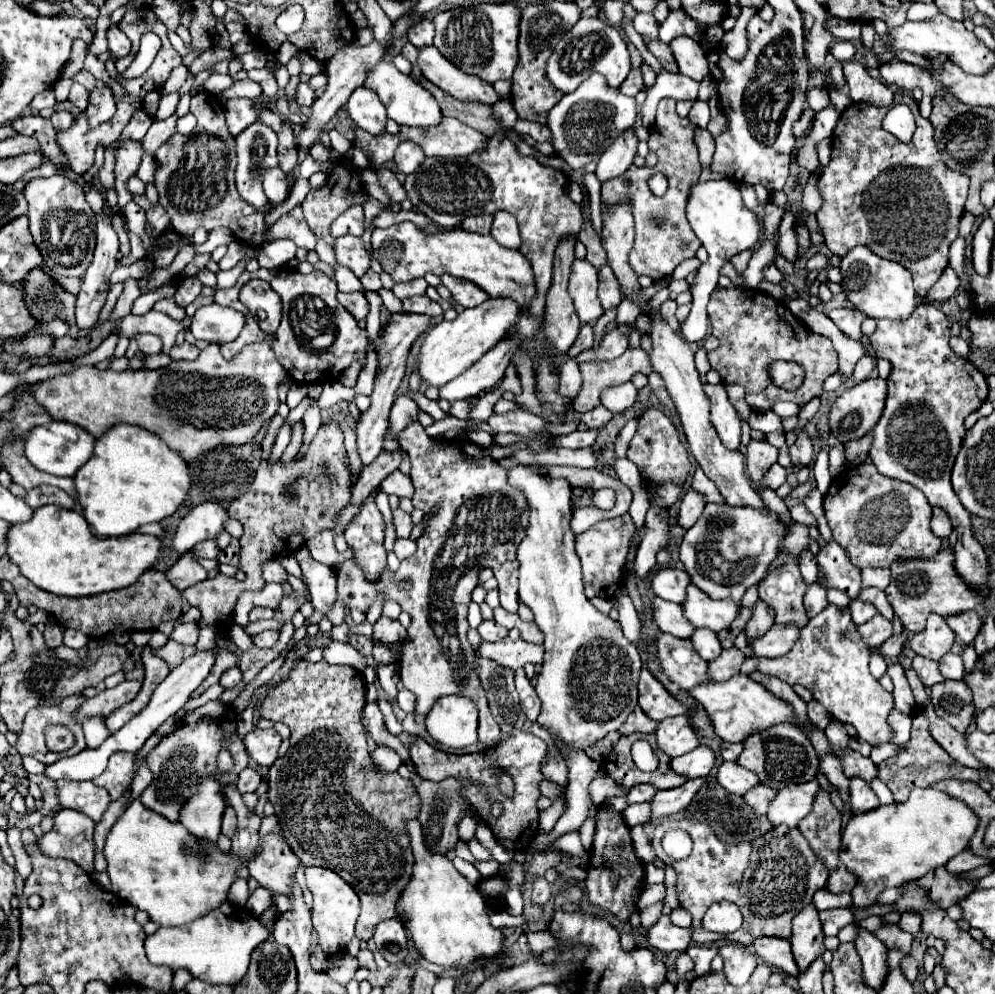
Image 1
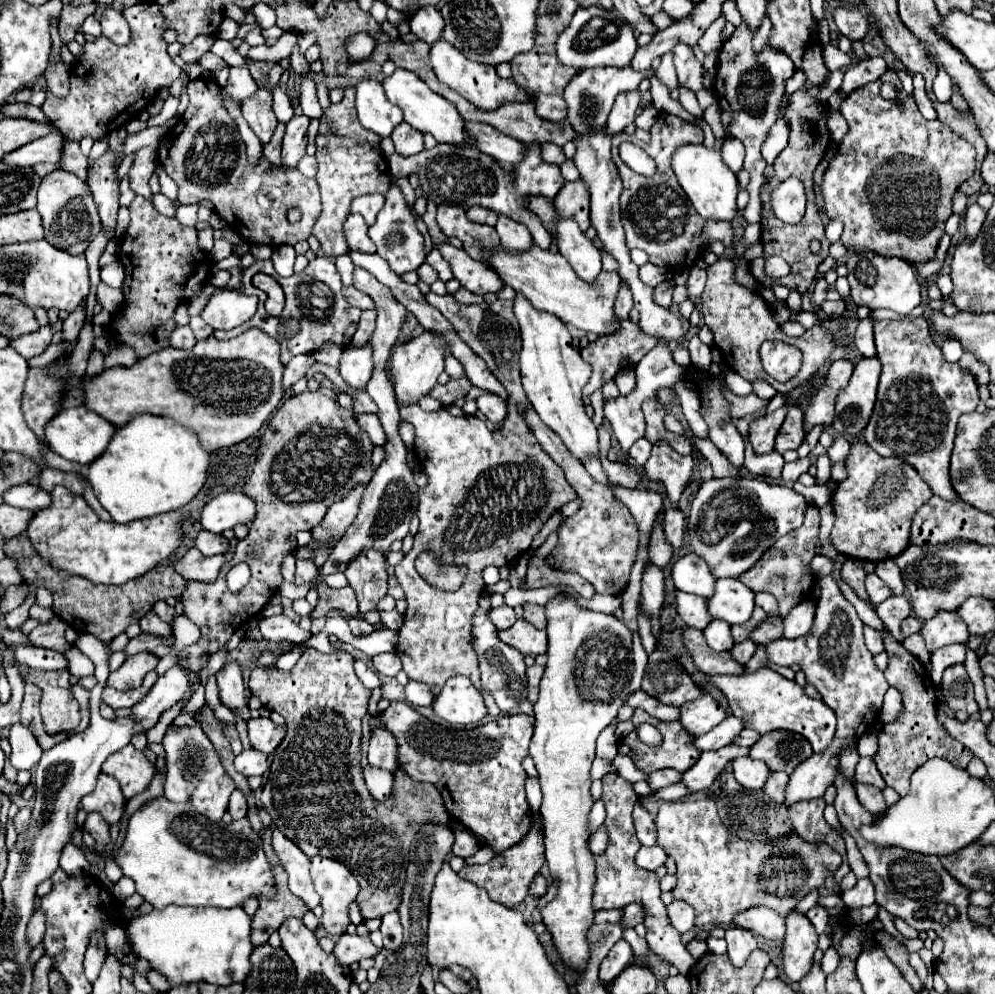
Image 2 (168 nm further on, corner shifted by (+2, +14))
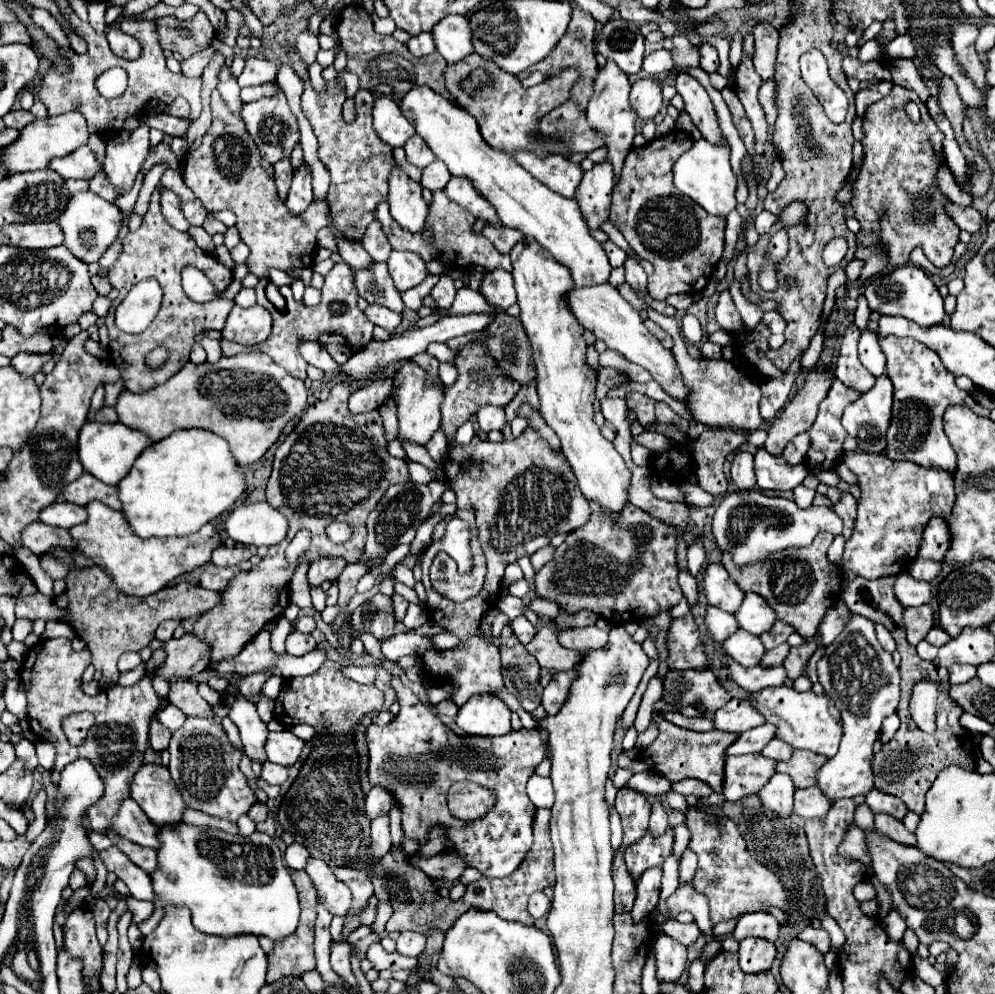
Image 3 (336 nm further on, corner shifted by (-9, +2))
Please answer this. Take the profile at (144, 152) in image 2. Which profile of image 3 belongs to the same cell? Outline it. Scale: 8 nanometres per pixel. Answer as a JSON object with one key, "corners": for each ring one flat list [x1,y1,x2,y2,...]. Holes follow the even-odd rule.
{"corners":[[162,191,162,213,166,217,166,221,178,229,178,231,188,231,190,223,186,221,182,209,180,209,180,197,172,191]]}

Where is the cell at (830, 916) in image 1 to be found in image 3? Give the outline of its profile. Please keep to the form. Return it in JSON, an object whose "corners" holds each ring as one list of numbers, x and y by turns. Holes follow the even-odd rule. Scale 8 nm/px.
{"corners":[[806,925,806,927,798,933,798,939,814,945,822,955,830,951,830,937,828,937,828,933,826,933,822,927,820,927,820,929,814,929,812,925]]}

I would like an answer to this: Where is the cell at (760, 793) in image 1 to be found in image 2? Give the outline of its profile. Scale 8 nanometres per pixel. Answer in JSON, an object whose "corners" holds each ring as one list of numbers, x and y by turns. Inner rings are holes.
{"corners":[[775,771,767,777,765,785,763,785,763,793,769,795,775,803,783,803,783,795,785,795,785,785,787,785,787,775,781,771]]}

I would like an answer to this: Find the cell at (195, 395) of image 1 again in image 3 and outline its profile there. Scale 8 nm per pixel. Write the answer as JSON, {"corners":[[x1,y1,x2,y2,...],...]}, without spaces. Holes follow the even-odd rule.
{"corners":[[252,351,252,353,234,355,234,357,222,357,218,363,202,363,202,365,188,363,184,365,184,369,180,369,180,373,168,379,168,383,140,395,132,395,130,391,124,391,118,397,116,411,124,425,132,429,140,429,142,433,148,433,148,437,156,441,168,437,172,431,178,431,178,429,188,429,188,427,208,429,230,443,230,449,236,461,244,467,264,457,264,453,278,441,286,423,304,411,306,397,308,397,308,391,304,389,304,381,288,375,266,353],[222,369,224,369,224,391,222,391,222,383,218,381,218,373,222,373]]}

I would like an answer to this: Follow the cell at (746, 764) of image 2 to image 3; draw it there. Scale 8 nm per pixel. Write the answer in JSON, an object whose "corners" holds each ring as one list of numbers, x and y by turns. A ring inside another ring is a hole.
{"corners":[[776,773,760,791,760,799,762,799,762,805,780,815,780,817,788,817,794,809,794,793,796,793,796,787,794,787,794,781,784,775,784,773]]}

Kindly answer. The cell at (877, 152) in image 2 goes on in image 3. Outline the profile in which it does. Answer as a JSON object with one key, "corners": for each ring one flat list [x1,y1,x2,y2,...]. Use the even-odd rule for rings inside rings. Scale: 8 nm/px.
{"corners":[[894,85,892,91,870,105,864,115,864,163,850,201,854,217,862,225,858,247,870,247,882,241,894,267,906,265,916,247,922,247,934,267,946,267,952,259,954,245,958,243,960,229,944,211,946,195,934,185,940,163,944,161,942,137,944,135,938,131,918,95,900,85],[908,101,914,101,920,107,920,123,908,119,904,111]]}

